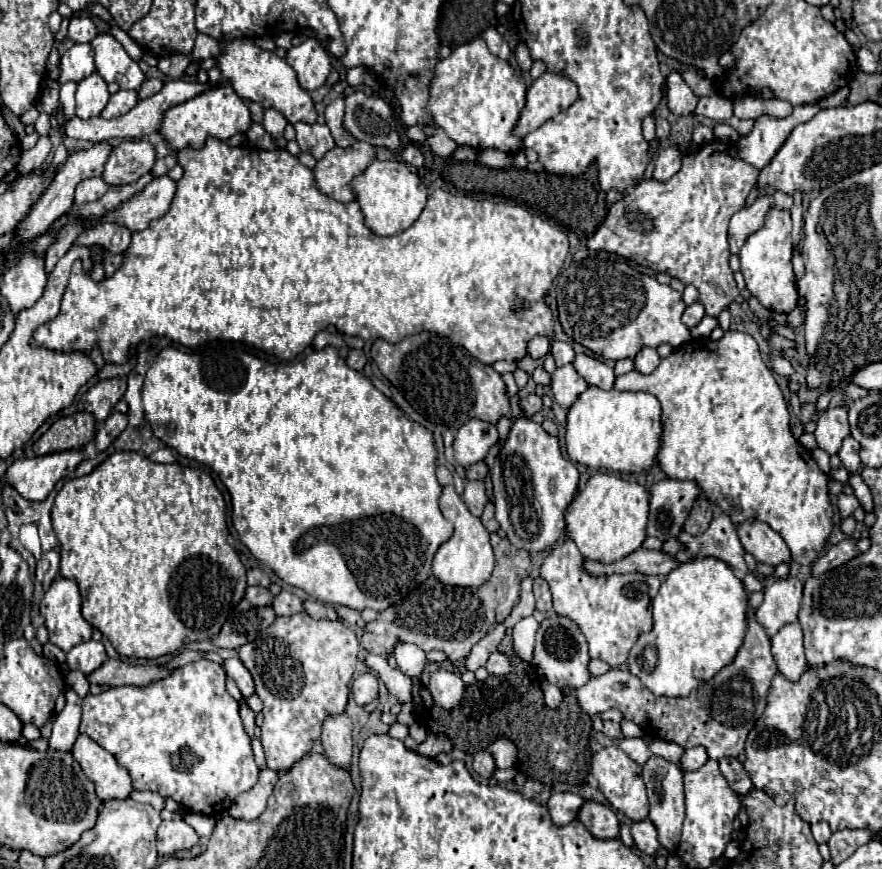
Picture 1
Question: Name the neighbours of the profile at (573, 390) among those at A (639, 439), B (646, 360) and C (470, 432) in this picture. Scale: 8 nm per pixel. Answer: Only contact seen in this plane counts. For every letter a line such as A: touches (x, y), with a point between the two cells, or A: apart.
A: touches (577, 397)
B: apart
C: apart

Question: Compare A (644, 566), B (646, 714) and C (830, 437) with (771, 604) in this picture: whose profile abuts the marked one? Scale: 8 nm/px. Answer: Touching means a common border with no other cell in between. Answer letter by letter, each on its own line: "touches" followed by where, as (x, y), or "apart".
A: apart
B: touches (760, 624)
C: apart

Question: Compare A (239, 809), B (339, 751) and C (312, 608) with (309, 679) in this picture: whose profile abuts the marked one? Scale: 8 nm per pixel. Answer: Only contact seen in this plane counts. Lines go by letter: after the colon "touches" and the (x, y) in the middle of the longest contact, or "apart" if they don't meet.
A: touches (273, 769)
B: touches (326, 719)
C: touches (319, 618)

